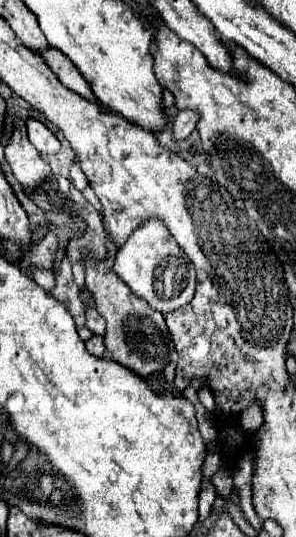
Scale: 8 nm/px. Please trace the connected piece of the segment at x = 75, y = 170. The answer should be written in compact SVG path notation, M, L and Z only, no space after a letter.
M75 164L70 169L69 176L73 186L79 191L83 191L89 185L87 177L84 175L80 167L78 167L78 164Z

